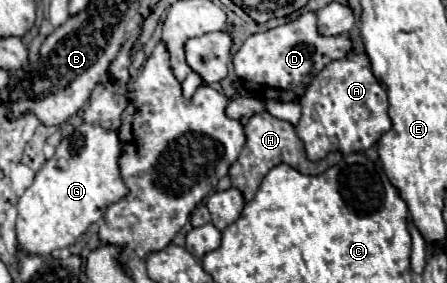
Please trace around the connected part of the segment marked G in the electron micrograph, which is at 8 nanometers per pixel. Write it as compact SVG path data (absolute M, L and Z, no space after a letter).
M82 122L70 136L62 138L56 146L56 156L68 160L68 170L56 170L54 160L48 160L38 172L34 182L18 200L16 236L22 252L50 254L52 250L66 248L82 236L90 224L98 222L106 208L128 194L122 182L118 158L122 156L122 142L118 130L108 130Z

